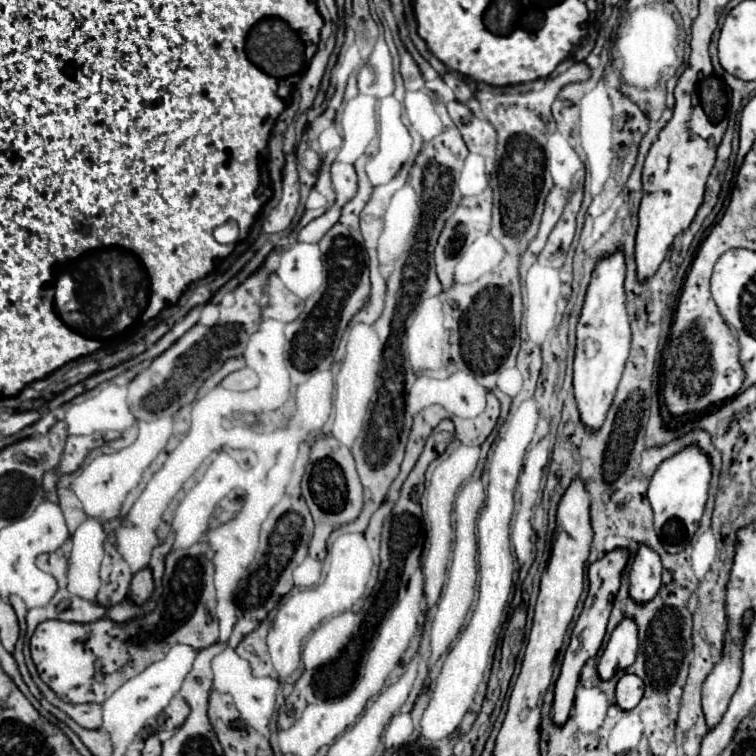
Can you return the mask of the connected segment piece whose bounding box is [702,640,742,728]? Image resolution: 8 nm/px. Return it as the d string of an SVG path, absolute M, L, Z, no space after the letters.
M728 642L720 662L708 674L702 686L702 708L708 728L714 728L728 708L742 674L742 642Z

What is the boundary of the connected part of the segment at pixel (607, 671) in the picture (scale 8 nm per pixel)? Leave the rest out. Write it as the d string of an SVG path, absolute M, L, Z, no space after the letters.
M624 618L612 632L612 636L600 656L598 678L610 680L616 672L626 670L630 664L634 664L636 650L638 650L638 628L636 628L634 620Z

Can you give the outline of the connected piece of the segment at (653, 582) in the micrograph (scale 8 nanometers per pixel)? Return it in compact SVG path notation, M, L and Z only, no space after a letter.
M640 546L630 570L630 598L636 604L650 602L660 590L660 556L648 546Z

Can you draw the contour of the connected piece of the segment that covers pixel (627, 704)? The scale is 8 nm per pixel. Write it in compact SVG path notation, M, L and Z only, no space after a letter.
M624 674L616 686L616 704L622 710L632 710L644 694L644 682L634 674Z

